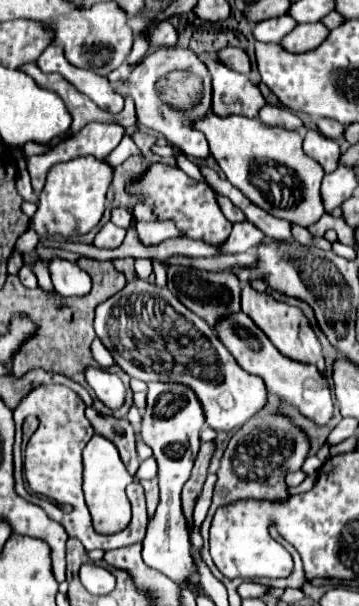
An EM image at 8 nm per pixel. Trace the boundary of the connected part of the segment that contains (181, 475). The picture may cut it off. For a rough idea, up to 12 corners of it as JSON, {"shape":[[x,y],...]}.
{"shape":[[151,382],[139,440],[160,500],[141,554],[175,584],[193,578],[181,488],[203,410],[189,388]]}

